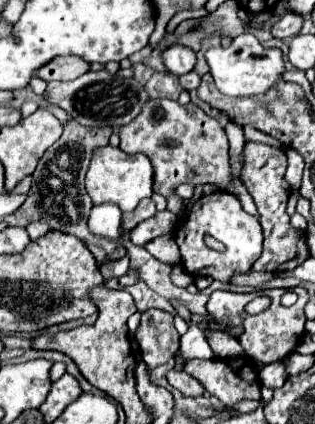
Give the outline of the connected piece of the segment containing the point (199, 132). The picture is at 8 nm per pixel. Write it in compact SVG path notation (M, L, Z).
M150 99L144 105L144 111L128 125L120 129L120 149L124 153L144 153L154 165L154 193L164 195L168 201L168 211L178 215L184 207L184 201L176 195L176 187L180 183L190 185L214 185L216 189L228 187L228 139L224 127L218 119L206 115L194 103L182 107L170 99Z

